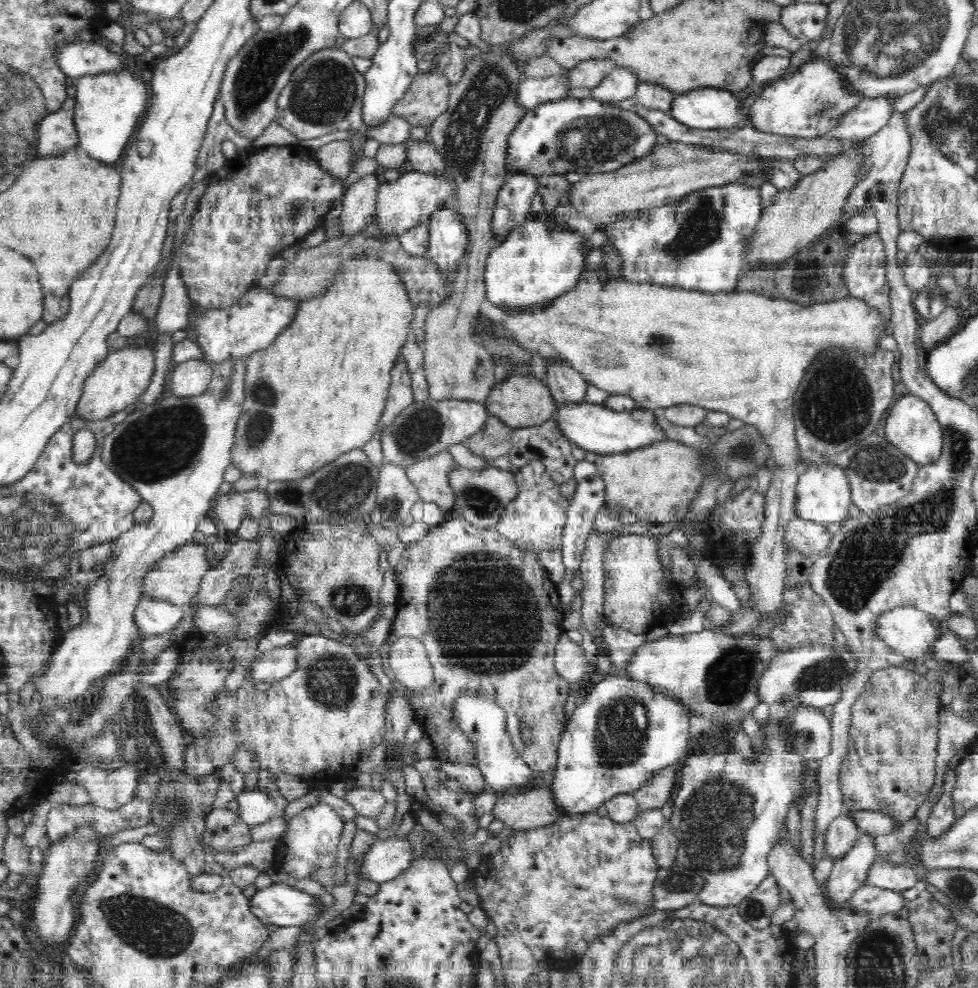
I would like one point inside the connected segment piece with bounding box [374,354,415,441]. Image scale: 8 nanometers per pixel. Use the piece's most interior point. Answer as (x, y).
(400, 396)

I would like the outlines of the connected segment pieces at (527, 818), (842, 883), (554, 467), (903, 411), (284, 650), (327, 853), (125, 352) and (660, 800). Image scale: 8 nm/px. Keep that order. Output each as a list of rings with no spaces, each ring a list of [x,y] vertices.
[[[532,786],[530,790],[500,794],[492,808],[494,819],[501,820],[510,833],[540,829],[561,817],[553,804],[551,787]]]
[[[860,835],[856,844],[842,858],[833,862],[824,887],[828,890],[831,903],[842,904],[849,901],[854,892],[866,883],[870,866],[881,858],[880,852],[876,850],[874,837]]]
[[[553,418],[538,424],[538,426],[514,429],[507,456],[510,464],[516,468],[526,466],[534,459],[542,461],[551,479],[560,485],[573,478],[574,466],[577,463],[576,458],[572,455],[572,442],[568,441],[568,438],[564,438],[564,435],[560,433],[560,429],[556,428],[556,421]]]
[[[909,394],[894,400],[890,414],[886,418],[884,434],[892,446],[902,450],[919,466],[936,462],[940,458],[944,444],[940,423],[932,407],[919,396]]]
[[[294,644],[276,647],[259,657],[251,666],[251,678],[256,682],[276,683],[284,676],[296,670],[298,662],[298,649]]]
[[[314,802],[300,814],[289,820],[286,832],[280,840],[284,842],[285,856],[280,870],[290,878],[310,878],[322,868],[330,868],[336,863],[338,844],[342,836],[345,820],[330,805]]]
[[[146,346],[124,348],[112,351],[100,366],[92,370],[86,378],[83,392],[80,394],[75,413],[72,417],[96,422],[100,418],[108,418],[117,411],[124,410],[128,404],[134,404],[148,388],[155,371],[155,351]]]
[[[680,764],[665,766],[655,773],[648,782],[633,792],[641,811],[660,809],[670,800],[679,769]]]

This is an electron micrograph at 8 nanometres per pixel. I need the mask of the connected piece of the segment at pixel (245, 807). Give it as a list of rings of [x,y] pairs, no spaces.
[[[260,789],[240,792],[235,799],[239,804],[240,818],[250,826],[268,822],[276,816],[274,797]]]

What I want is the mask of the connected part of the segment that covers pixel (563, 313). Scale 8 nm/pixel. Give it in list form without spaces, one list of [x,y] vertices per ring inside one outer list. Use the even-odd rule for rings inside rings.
[[[604,270],[584,271],[576,286],[564,293],[562,297],[555,298],[554,301],[547,302],[546,305],[540,305],[534,309],[504,309],[506,318],[504,320],[494,322],[498,334],[502,336],[513,336],[515,342],[519,342],[520,346],[532,355],[538,354],[542,360],[565,360],[570,366],[583,374],[586,382],[591,382],[592,386],[605,390],[612,394],[626,394],[631,396],[638,408],[654,411],[663,410],[668,406],[676,406],[676,404],[692,404],[708,409],[709,411],[724,411],[731,418],[743,420],[745,424],[751,424],[758,429],[758,432],[766,438],[766,443],[772,449],[773,458],[773,475],[769,483],[768,490],[765,493],[765,520],[760,526],[760,536],[754,542],[753,548],[746,560],[745,575],[750,586],[750,606],[760,613],[764,619],[772,619],[777,614],[783,604],[782,596],[786,588],[785,579],[787,572],[787,564],[783,561],[786,556],[786,547],[784,545],[785,524],[795,517],[796,511],[796,486],[799,478],[800,470],[798,468],[799,456],[796,455],[795,439],[795,422],[793,415],[794,399],[796,391],[799,389],[802,377],[808,367],[812,366],[816,357],[824,351],[854,351],[867,357],[868,354],[874,354],[880,350],[880,334],[884,334],[884,326],[882,326],[882,314],[871,306],[868,302],[864,302],[862,298],[852,298],[847,295],[844,298],[834,300],[834,302],[820,302],[820,304],[812,304],[812,306],[802,306],[800,303],[786,302],[786,300],[770,300],[763,294],[755,292],[733,291],[730,293],[701,293],[700,291],[691,291],[686,289],[676,289],[662,285],[636,285],[624,279],[610,277]]]

